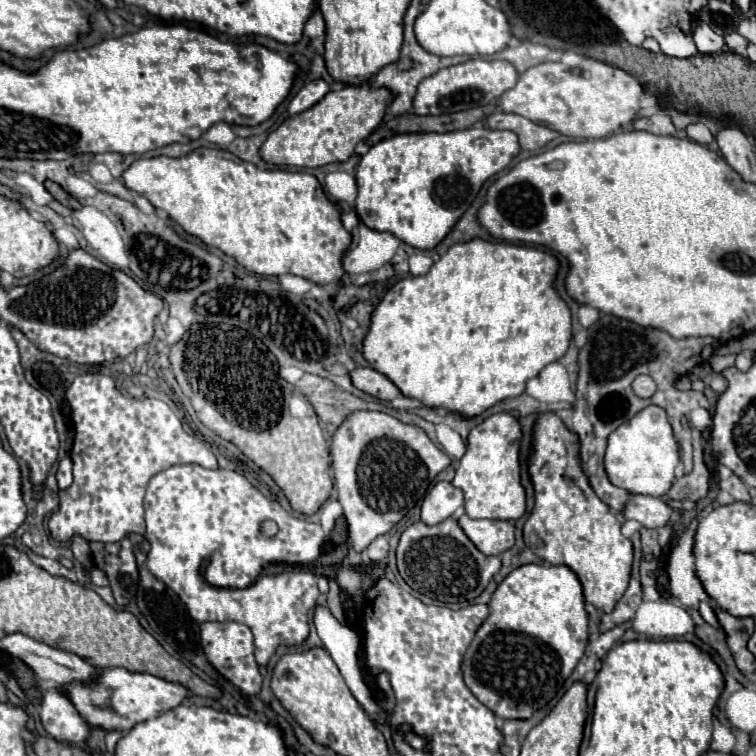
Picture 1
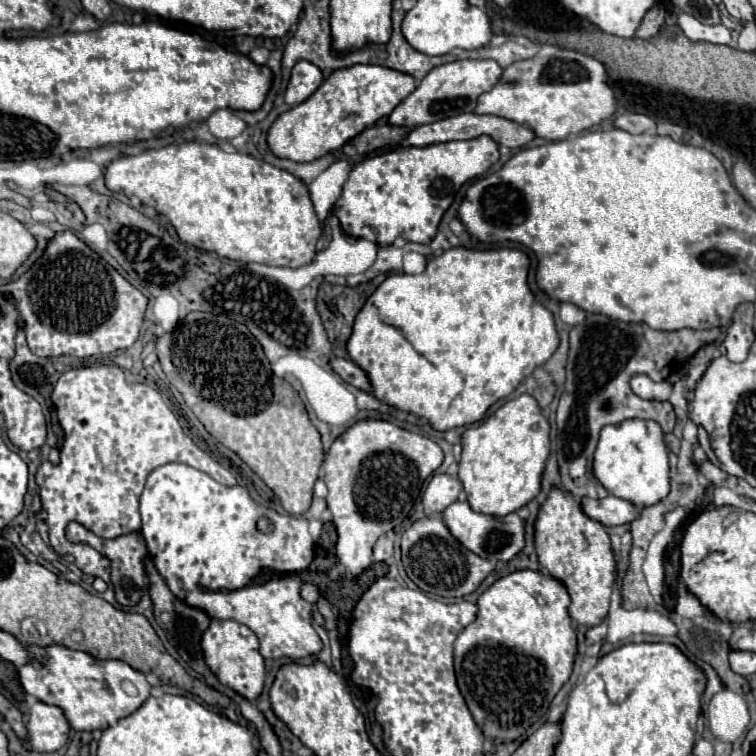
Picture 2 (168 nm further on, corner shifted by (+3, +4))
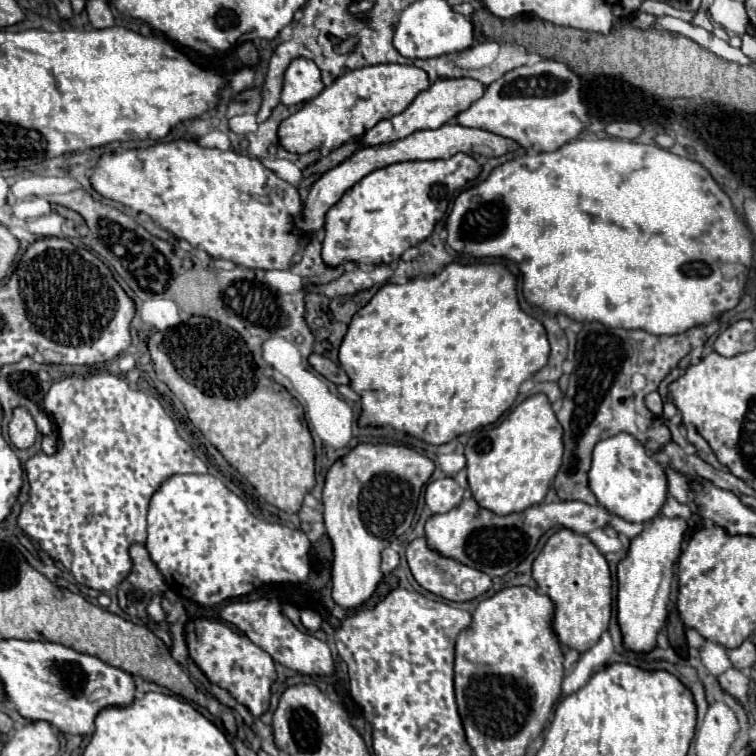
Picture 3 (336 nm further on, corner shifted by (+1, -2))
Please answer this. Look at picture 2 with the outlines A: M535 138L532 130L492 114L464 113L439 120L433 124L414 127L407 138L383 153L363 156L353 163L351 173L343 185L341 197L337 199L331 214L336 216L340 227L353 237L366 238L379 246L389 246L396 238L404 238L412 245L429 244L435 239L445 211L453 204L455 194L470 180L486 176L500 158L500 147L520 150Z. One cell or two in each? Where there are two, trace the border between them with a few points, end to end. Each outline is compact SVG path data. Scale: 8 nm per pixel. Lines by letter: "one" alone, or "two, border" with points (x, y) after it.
A: two, border (398, 144), (422, 146), (438, 141), (468, 139), (484, 133), (490, 135), (500, 146)

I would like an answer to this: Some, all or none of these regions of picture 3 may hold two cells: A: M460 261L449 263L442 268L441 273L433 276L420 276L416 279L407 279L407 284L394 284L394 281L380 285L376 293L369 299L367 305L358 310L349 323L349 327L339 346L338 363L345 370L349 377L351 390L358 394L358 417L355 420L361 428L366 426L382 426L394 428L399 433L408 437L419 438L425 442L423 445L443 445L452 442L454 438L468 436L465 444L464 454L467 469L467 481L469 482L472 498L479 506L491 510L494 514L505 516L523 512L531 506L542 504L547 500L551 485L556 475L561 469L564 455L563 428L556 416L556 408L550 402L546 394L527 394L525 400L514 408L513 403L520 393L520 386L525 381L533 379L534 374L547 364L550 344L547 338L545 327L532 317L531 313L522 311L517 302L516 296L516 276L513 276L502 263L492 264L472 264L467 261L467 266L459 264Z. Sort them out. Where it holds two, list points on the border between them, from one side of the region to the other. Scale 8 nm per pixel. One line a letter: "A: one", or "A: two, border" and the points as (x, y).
A: two, border (512, 408), (496, 423), (482, 426), (468, 436)

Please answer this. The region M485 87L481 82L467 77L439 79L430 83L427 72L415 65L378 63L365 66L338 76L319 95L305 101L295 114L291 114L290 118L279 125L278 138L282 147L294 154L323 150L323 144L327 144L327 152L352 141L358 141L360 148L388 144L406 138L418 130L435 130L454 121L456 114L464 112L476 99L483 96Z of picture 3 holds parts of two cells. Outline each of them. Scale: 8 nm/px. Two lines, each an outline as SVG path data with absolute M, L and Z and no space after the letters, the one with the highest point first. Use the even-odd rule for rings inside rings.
M378 63L374 66L348 71L334 79L334 82L325 87L315 98L305 101L295 114L291 114L290 118L283 120L282 125L279 125L278 138L282 147L290 153L306 154L311 151L323 150L321 147L323 144L327 144L326 150L330 152L346 142L358 141L363 137L363 133L375 126L377 122L403 112L416 96L423 90L429 89L429 86L431 83L427 72L415 65Z
M473 78L439 79L435 83L431 83L429 89L418 94L406 110L391 116L391 118L377 122L375 126L363 133L363 137L358 140L359 147L368 148L370 146L379 146L379 144L388 144L388 142L406 138L406 136L418 132L418 130L441 128L449 121L454 121L456 114L464 112L476 99L481 98L485 87L481 82L473 80Z

